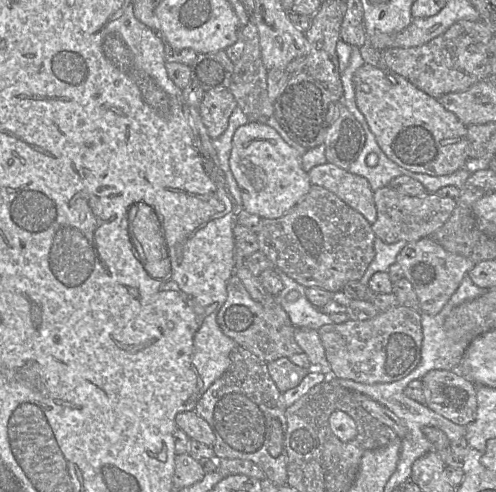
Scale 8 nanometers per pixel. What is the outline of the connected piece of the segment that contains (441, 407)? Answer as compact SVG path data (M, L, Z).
M431 370L421 378L425 405L455 424L466 426L476 418L477 385L457 370Z

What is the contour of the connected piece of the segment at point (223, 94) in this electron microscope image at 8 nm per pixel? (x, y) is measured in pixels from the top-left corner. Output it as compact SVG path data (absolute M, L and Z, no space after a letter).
M228 88L204 93L199 112L211 139L224 133L236 106L237 102Z

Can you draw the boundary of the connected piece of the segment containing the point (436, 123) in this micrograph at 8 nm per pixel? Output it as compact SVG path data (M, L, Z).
M365 63L354 74L356 104L386 156L399 166L416 173L431 176L452 174L469 161L468 126L436 99L418 89L403 76L389 68L380 69Z

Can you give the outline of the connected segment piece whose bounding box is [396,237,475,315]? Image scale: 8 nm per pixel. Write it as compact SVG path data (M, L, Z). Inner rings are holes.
M431 237L408 242L397 255L396 263L402 268L404 278L411 283L418 297L420 312L429 315L436 315L443 309L463 277L475 266L472 260L446 251Z

